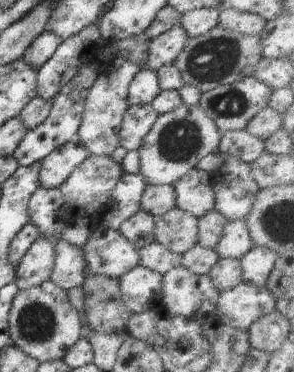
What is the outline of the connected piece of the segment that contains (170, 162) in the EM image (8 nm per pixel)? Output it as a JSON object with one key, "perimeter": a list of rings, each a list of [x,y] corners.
{"perimeter":[[[181,104],[173,111],[158,114],[153,127],[143,138],[139,147],[140,172],[147,185],[168,186],[187,175],[197,163],[205,157],[218,151],[221,133],[217,124],[205,115],[198,105]]]}

